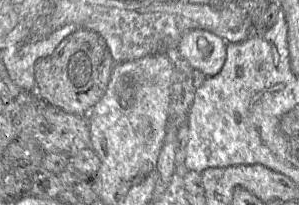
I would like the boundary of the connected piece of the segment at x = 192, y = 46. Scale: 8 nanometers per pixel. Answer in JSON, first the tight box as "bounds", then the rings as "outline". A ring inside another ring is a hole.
{"bounds":[177,29,229,77],"outline":[[[202,29],[186,33],[177,47],[177,55],[207,77],[218,74],[226,59],[226,46],[229,42]]]}

